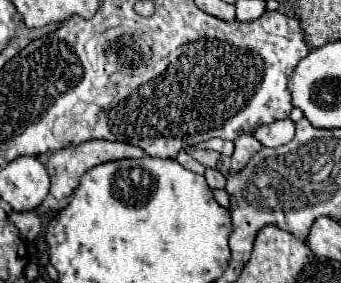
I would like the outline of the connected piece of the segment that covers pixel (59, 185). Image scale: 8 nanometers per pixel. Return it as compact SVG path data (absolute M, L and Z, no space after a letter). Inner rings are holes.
M92 139L92 141L84 141L80 145L72 145L72 147L66 147L66 149L60 149L56 153L50 155L48 163L46 163L46 169L48 169L48 175L50 175L50 193L56 197L56 199L64 199L68 195L72 195L72 191L78 187L78 181L80 177L92 169L94 165L100 165L100 163L106 163L106 161L116 161L116 159L128 159L128 157L142 157L144 151L140 147L134 147L130 143L112 143L112 141L104 141L104 139Z

